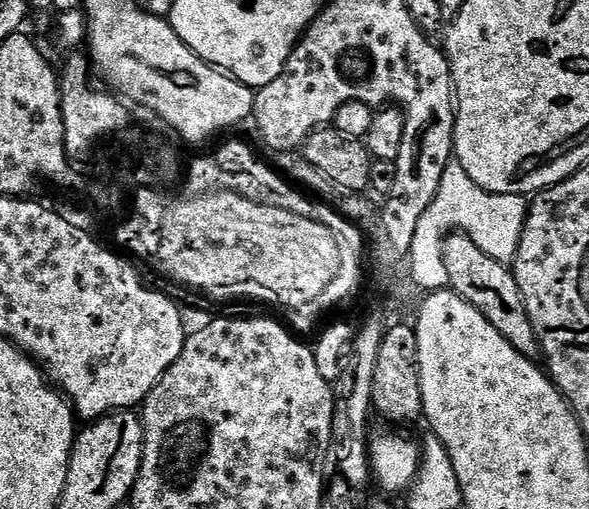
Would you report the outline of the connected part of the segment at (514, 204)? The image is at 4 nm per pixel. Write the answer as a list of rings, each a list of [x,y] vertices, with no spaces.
[[[449,164],[441,177],[440,188],[427,209],[426,222],[443,232],[460,231],[474,240],[486,256],[505,264],[511,263],[518,252],[520,237],[524,231],[526,202],[518,194],[491,194],[478,188],[474,180],[459,164]]]

